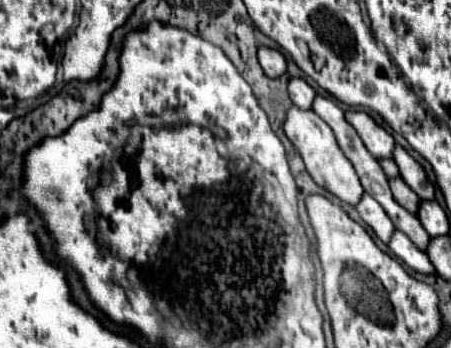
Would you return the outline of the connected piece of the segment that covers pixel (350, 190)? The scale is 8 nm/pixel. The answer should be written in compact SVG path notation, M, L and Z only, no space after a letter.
M291 106L287 110L283 130L285 130L285 136L293 142L299 156L303 158L305 168L309 176L315 180L315 184L319 184L321 188L325 188L327 192L335 194L339 200L351 206L355 206L361 200L363 186L359 184L359 178L353 166L349 166L349 160L341 154L341 148L337 146L337 140L333 138L333 132L329 130L329 126L325 126L325 122L321 122L321 118L317 118L317 114L313 114L311 110L299 110L297 106Z

